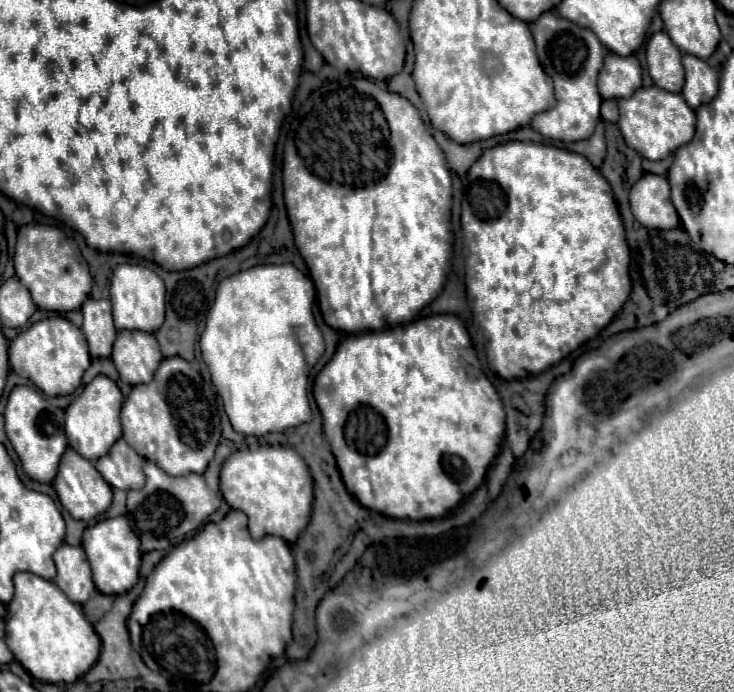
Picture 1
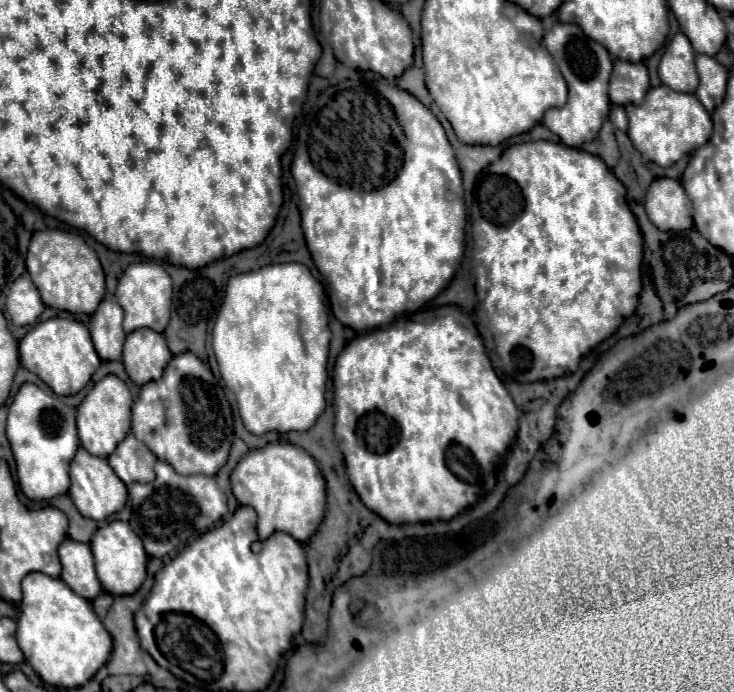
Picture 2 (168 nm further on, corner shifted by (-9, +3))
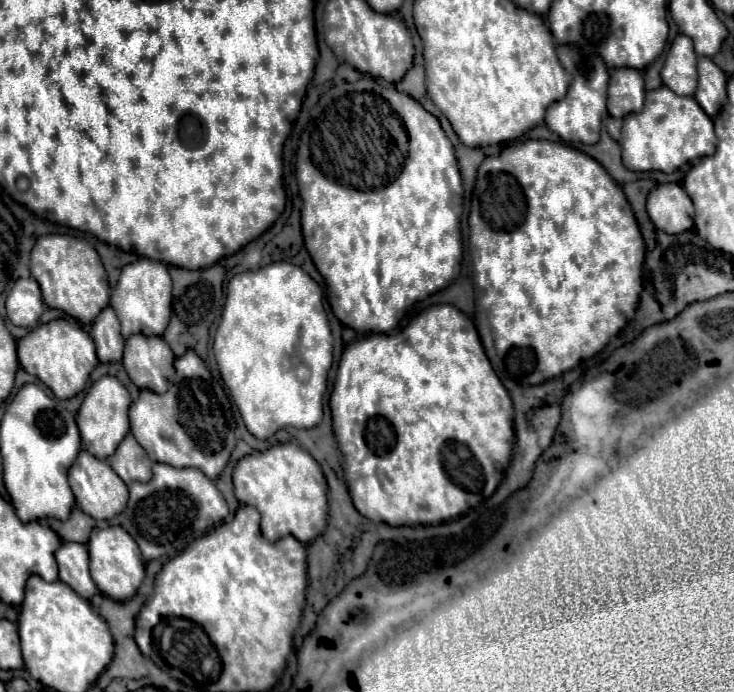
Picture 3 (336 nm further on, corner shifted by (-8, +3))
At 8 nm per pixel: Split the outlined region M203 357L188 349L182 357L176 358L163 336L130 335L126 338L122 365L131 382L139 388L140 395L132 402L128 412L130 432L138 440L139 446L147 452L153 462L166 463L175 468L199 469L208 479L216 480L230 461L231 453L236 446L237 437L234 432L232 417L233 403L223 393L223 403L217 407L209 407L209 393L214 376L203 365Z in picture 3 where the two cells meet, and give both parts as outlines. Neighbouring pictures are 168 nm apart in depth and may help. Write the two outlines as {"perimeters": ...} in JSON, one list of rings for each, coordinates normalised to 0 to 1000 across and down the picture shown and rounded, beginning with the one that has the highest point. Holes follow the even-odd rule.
{"perimeters":[[[[185,483],[172,488],[166,527],[169,527],[169,533],[172,533],[174,543],[178,546],[178,552],[189,564],[200,562],[214,569],[228,566],[240,538],[237,529],[238,520],[240,514],[236,512],[233,501],[228,499],[225,490],[222,490],[222,486]]],[[[256,504],[248,516],[240,517],[234,555],[228,566],[214,569],[200,562],[191,564],[189,575],[180,581],[174,595],[177,605],[177,624],[188,636],[189,645],[200,653],[208,668],[226,669],[238,676],[271,678],[283,692],[294,694],[313,666],[315,655],[322,645],[323,632],[319,624],[319,607],[316,603],[317,582],[312,582],[312,574],[304,568],[304,582],[296,582],[296,588],[285,588],[285,568],[287,568],[287,551],[292,543],[277,527],[277,516]]]]}

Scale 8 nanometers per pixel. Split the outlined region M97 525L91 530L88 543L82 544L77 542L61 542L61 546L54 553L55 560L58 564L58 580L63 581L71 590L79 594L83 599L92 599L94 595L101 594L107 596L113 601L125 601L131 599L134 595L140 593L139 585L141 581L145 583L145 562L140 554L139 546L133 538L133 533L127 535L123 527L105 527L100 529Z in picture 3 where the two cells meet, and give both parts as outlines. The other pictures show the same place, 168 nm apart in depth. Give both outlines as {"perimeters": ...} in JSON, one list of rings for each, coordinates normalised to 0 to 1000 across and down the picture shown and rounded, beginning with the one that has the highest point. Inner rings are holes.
{"perimeters":[[[[132,759],[124,766],[117,790],[123,802],[123,831],[136,858],[154,868],[170,868],[191,857],[192,840],[198,842],[198,812],[181,770],[173,773],[168,762],[143,762]]],[[[83,783],[74,799],[79,815],[79,838],[86,840],[113,866],[136,858],[123,831],[123,802],[117,786]]]]}

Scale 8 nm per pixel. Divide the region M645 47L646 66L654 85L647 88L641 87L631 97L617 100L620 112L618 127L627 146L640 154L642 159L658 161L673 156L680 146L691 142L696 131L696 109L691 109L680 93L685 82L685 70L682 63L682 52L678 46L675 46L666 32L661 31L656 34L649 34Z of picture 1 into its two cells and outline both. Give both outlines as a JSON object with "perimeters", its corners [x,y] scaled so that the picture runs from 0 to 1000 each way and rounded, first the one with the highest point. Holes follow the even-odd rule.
{"perimeters":[[[[907,46],[884,49],[880,68],[880,95],[892,124],[914,134],[926,134],[933,118],[929,75]]],[[[890,123],[873,126],[857,142],[841,145],[843,189],[849,202],[875,225],[896,233],[918,224],[926,211],[939,208],[948,189],[948,158],[941,158],[928,134],[914,134]]]]}

